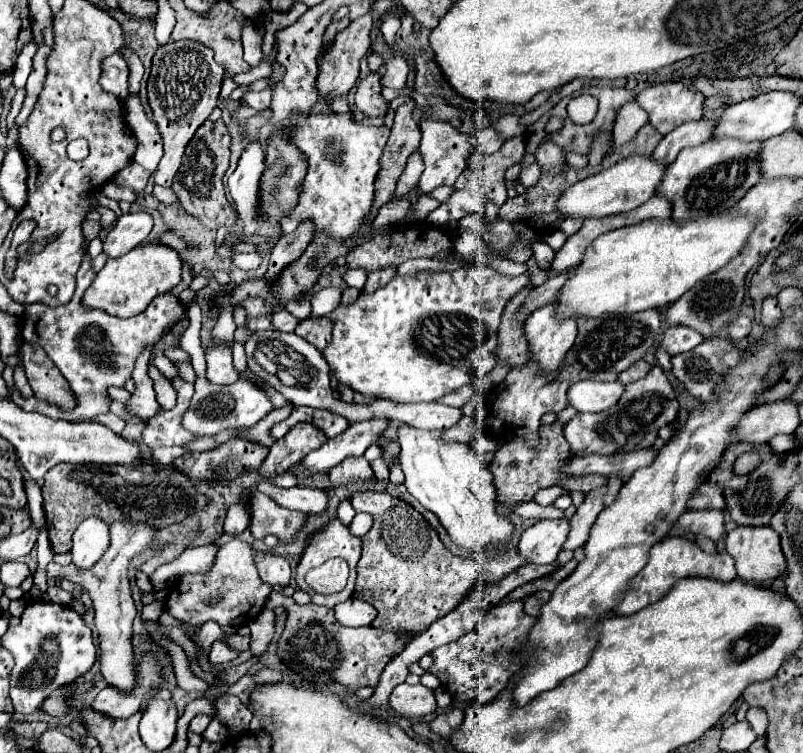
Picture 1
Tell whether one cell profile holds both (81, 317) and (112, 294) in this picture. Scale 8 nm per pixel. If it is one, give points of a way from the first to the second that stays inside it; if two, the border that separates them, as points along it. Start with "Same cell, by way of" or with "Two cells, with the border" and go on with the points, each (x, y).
Two cells, with the border (96, 274), (95, 280), (93, 280), (93, 283), (83, 294), (82, 303), (84, 307), (88, 309), (101, 309), (111, 316), (127, 318)

